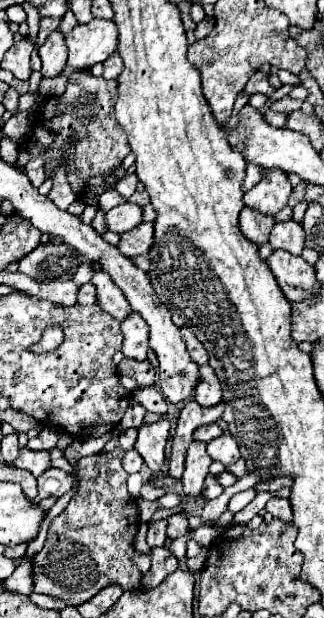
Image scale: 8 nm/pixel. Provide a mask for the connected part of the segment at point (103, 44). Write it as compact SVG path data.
M90 20L88 24L78 24L72 32L66 34L66 46L68 46L68 66L76 70L90 70L94 64L106 62L118 46L118 30L112 20Z

